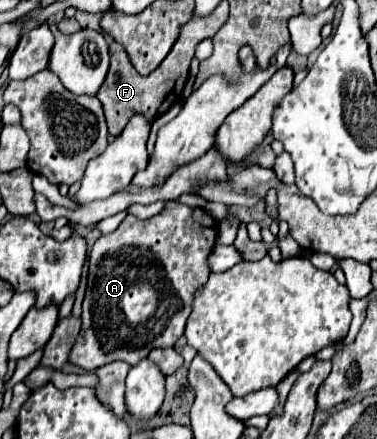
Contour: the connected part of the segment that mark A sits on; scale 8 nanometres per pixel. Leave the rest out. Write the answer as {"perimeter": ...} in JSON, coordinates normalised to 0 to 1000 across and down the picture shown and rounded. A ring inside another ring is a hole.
{"perimeter":[[[454,456],[438,465],[427,487],[395,501],[369,501],[342,487],[305,528],[279,533],[252,551],[236,588],[236,638],[220,683],[220,743],[183,806],[188,829],[220,843],[257,843],[263,834],[305,820],[326,820],[342,834],[358,834],[401,802],[401,793],[459,788],[469,779],[491,752],[517,665],[538,656],[544,638],[554,633],[549,588],[576,542],[576,506],[565,501],[565,510],[554,510],[549,501],[565,497],[533,474],[507,474]]]}

